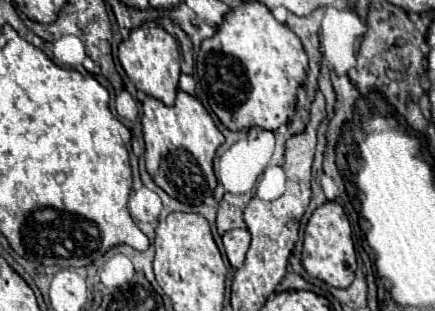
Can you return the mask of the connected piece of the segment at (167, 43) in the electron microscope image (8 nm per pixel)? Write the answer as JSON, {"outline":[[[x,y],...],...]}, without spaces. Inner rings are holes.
{"outline":[[[148,21],[142,23],[140,27],[134,27],[130,31],[130,37],[120,43],[118,59],[126,75],[136,85],[136,89],[160,99],[166,105],[174,103],[180,77],[180,51],[178,51],[178,41],[162,25]]]}

